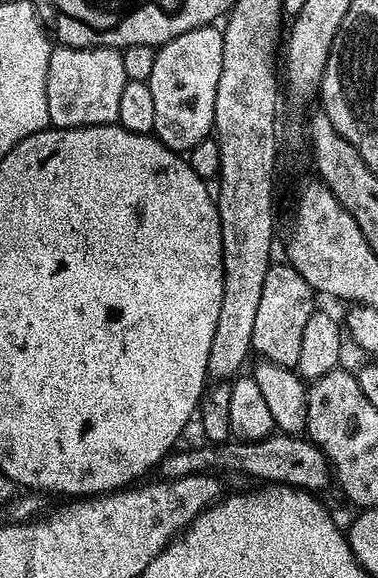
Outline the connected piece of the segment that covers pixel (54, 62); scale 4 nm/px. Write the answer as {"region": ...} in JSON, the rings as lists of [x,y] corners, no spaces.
{"region":[[[55,45],[48,60],[46,95],[50,126],[75,130],[77,126],[109,126],[117,123],[120,95],[128,81],[124,60],[117,49],[109,46]]]}

